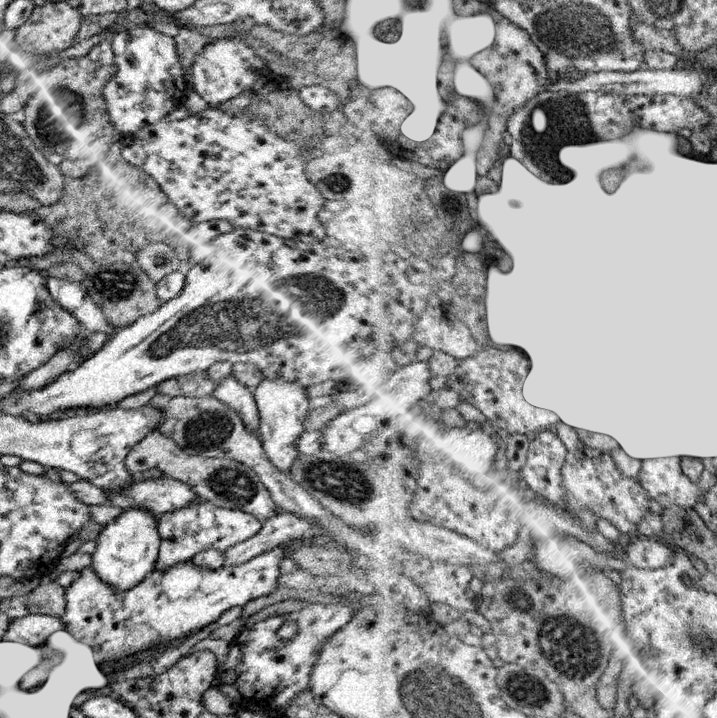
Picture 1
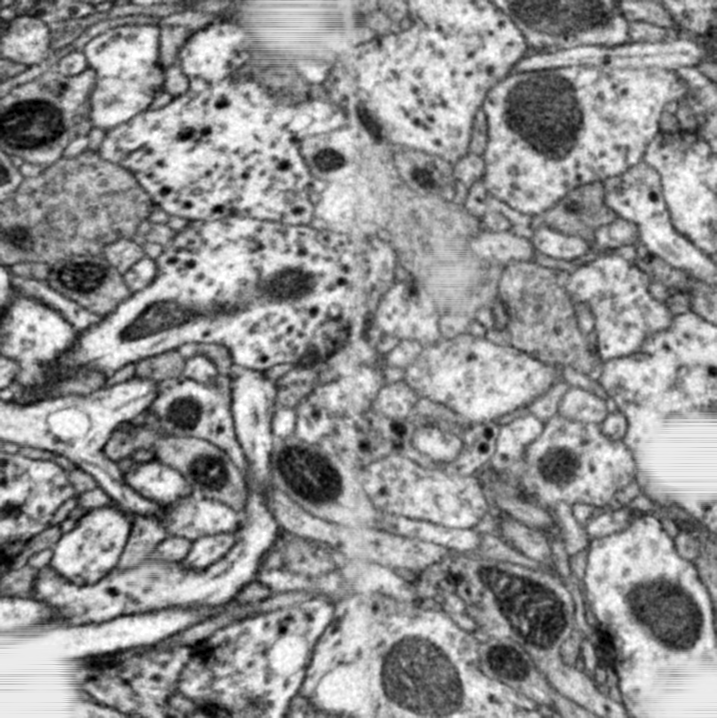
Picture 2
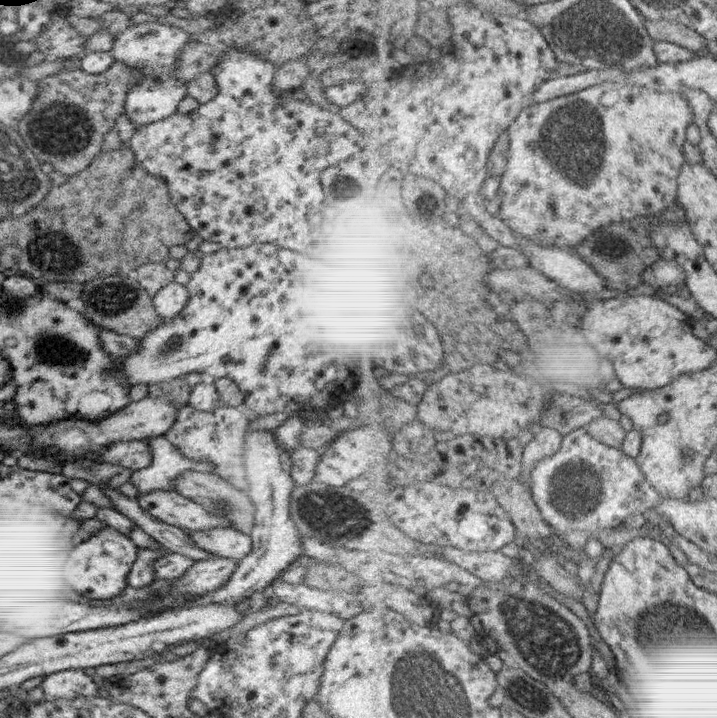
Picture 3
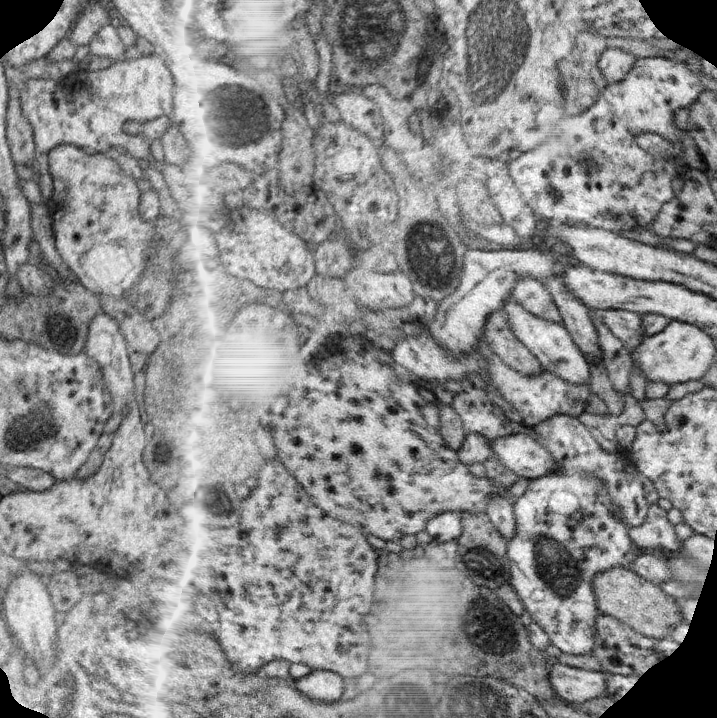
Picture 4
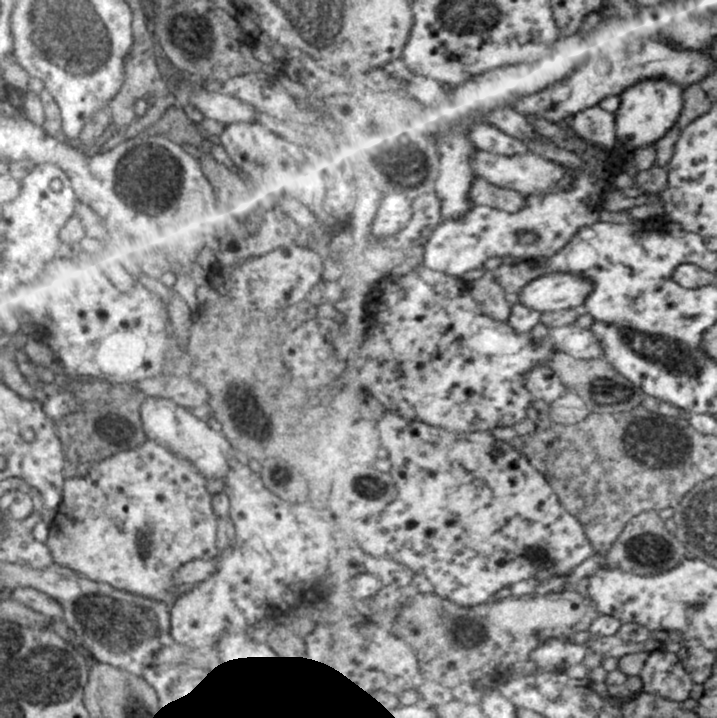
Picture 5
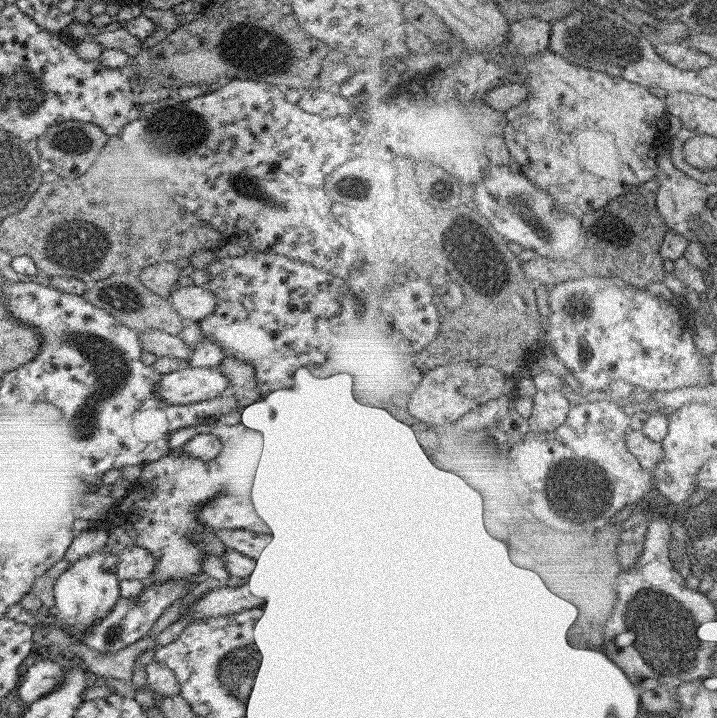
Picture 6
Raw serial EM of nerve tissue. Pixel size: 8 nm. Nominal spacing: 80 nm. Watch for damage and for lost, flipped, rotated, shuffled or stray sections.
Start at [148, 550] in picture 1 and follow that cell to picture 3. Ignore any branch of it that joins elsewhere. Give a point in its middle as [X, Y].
[97, 566]

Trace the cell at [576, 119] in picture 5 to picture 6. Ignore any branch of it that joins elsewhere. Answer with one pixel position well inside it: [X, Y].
[134, 563]

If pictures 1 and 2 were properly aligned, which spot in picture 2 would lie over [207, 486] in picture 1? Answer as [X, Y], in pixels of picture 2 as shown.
[186, 469]

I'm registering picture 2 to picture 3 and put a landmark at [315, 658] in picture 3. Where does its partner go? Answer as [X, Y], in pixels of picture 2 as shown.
[303, 653]

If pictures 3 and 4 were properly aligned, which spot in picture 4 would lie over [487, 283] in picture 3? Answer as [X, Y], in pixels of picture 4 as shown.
[162, 352]

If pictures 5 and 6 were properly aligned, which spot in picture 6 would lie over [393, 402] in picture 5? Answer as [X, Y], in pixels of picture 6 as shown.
[332, 273]

